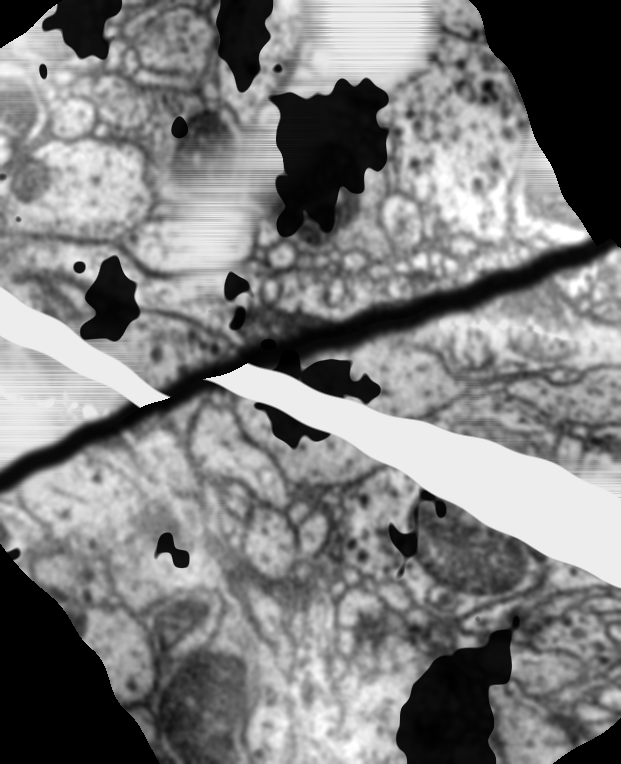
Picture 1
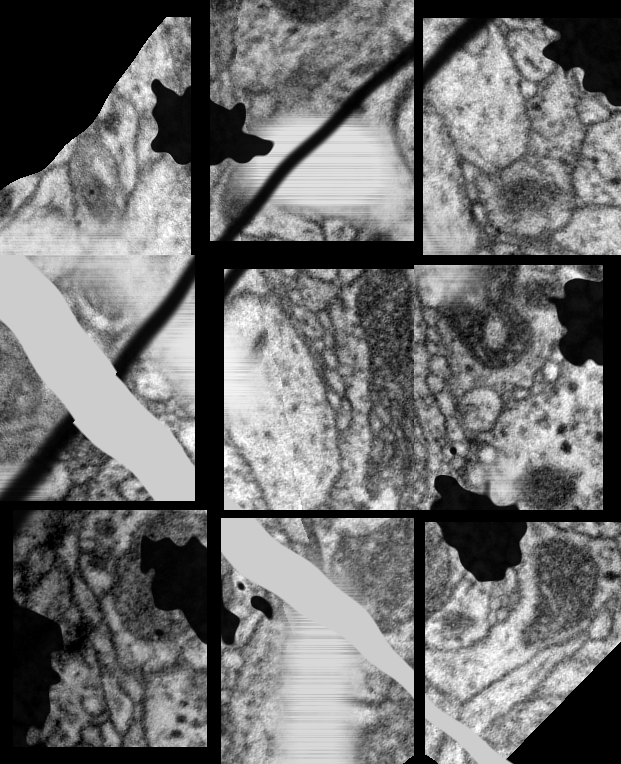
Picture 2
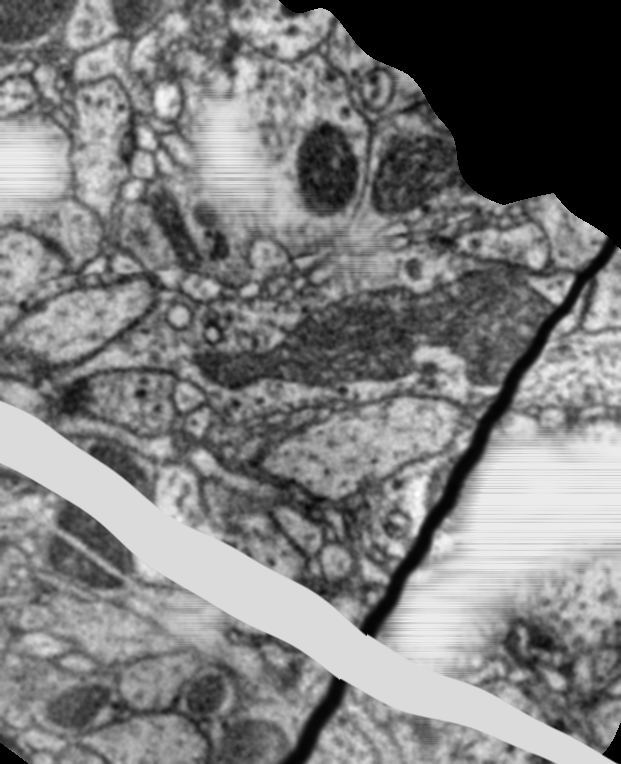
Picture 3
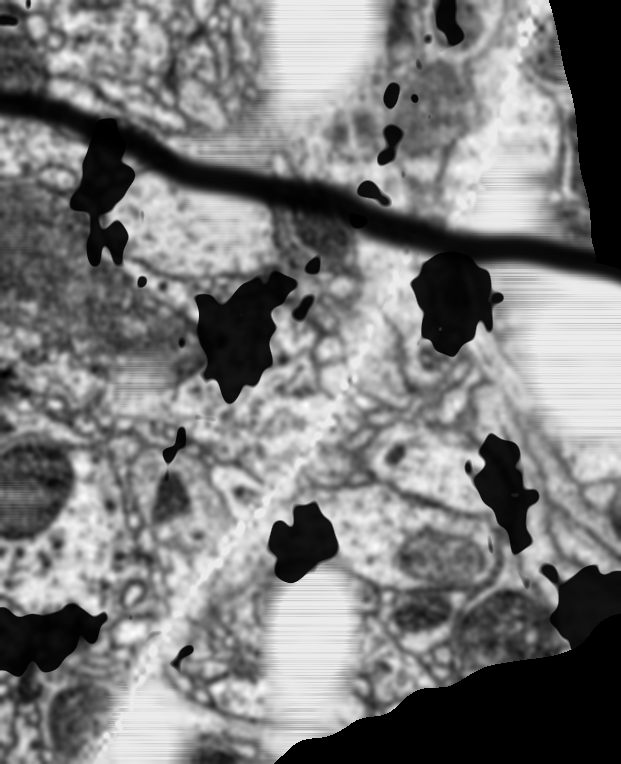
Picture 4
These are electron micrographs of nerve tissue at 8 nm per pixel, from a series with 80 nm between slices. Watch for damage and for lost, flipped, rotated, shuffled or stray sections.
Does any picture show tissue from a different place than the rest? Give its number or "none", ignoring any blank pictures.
none

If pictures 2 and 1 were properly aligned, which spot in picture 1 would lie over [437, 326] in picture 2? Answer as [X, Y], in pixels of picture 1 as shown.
[316, 251]

